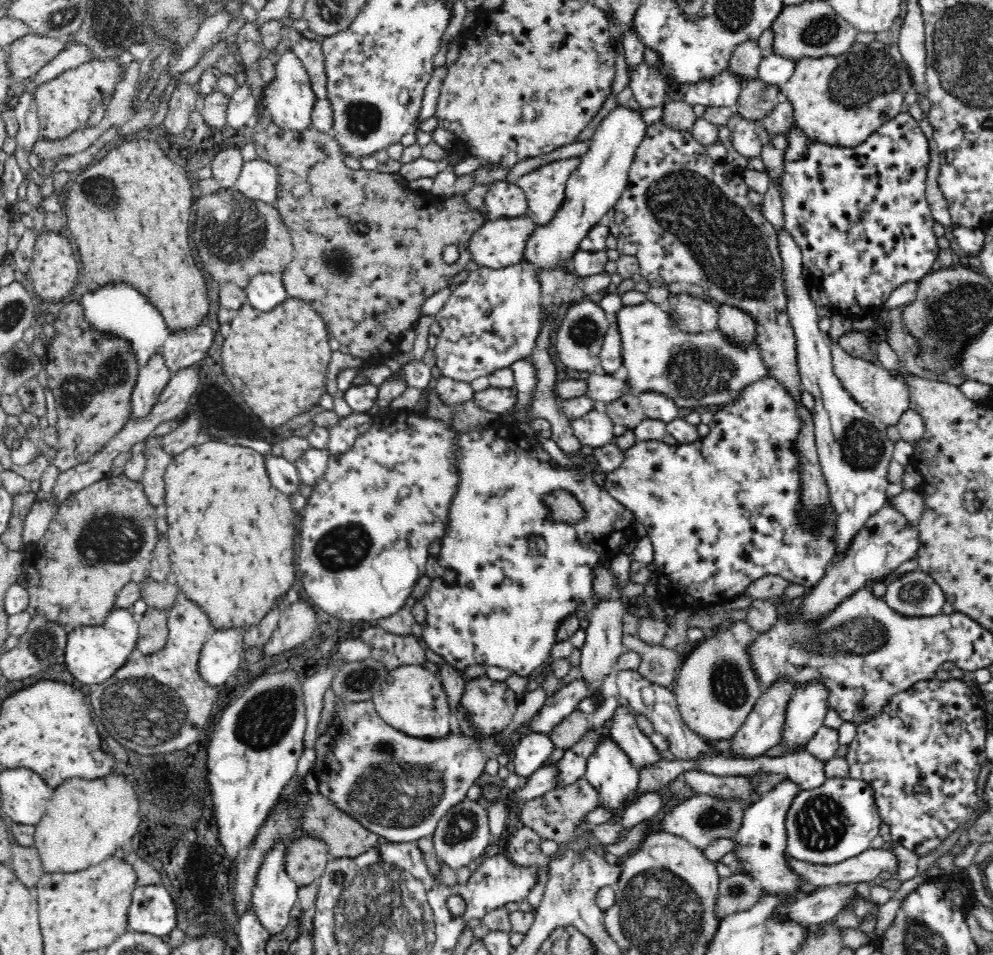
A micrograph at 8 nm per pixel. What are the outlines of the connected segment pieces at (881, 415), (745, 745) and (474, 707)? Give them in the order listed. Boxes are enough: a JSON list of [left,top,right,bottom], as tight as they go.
[[828,340,910,427],[730,679,794,759],[460,675,519,737]]

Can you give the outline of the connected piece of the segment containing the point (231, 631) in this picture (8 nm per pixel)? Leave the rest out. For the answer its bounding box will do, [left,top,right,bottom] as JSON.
[198,627,244,687]

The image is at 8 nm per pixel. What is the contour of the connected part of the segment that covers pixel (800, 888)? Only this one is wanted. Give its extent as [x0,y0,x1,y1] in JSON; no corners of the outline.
[732,778,817,901]

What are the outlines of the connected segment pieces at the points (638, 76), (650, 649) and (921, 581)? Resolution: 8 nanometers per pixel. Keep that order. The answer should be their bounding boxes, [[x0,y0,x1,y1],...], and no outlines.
[[628,62,668,108],[622,633,683,687],[883,570,947,618]]

